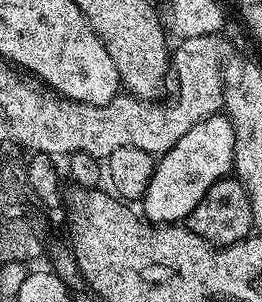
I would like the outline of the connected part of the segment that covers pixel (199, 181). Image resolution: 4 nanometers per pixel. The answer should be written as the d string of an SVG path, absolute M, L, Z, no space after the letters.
M204 120L192 126L175 146L157 161L150 185L142 197L144 212L151 221L175 224L185 221L186 216L199 205L208 189L231 173L233 164L230 163L226 148L210 144L210 140L202 140L202 128L207 128L209 124L208 120Z

